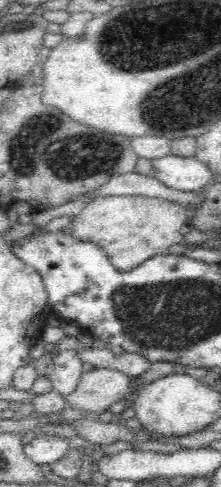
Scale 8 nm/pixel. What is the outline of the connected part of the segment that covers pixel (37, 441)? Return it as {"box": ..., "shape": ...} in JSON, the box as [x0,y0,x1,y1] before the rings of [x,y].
{"box":[24,433,71,464],"shape":[[[41,433],[24,445],[24,453],[35,464],[53,464],[70,448],[71,438],[61,438],[54,434]]]}

